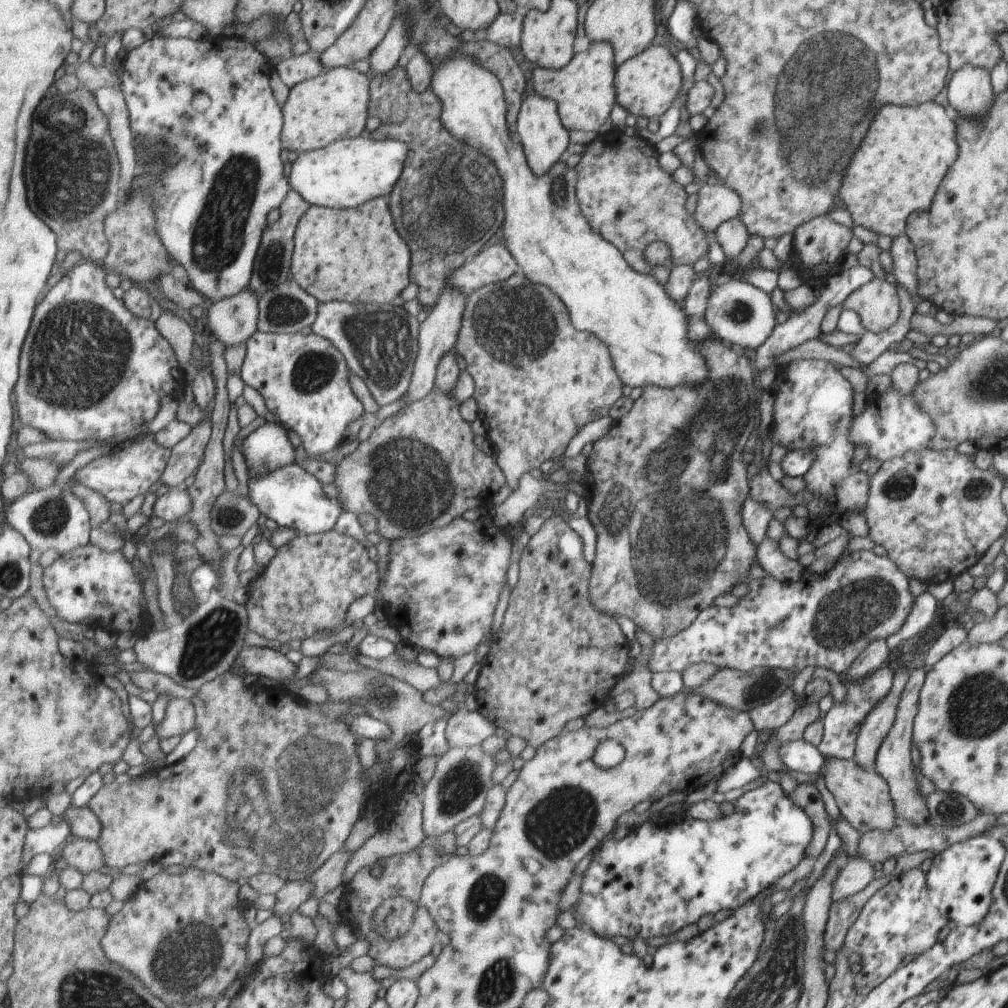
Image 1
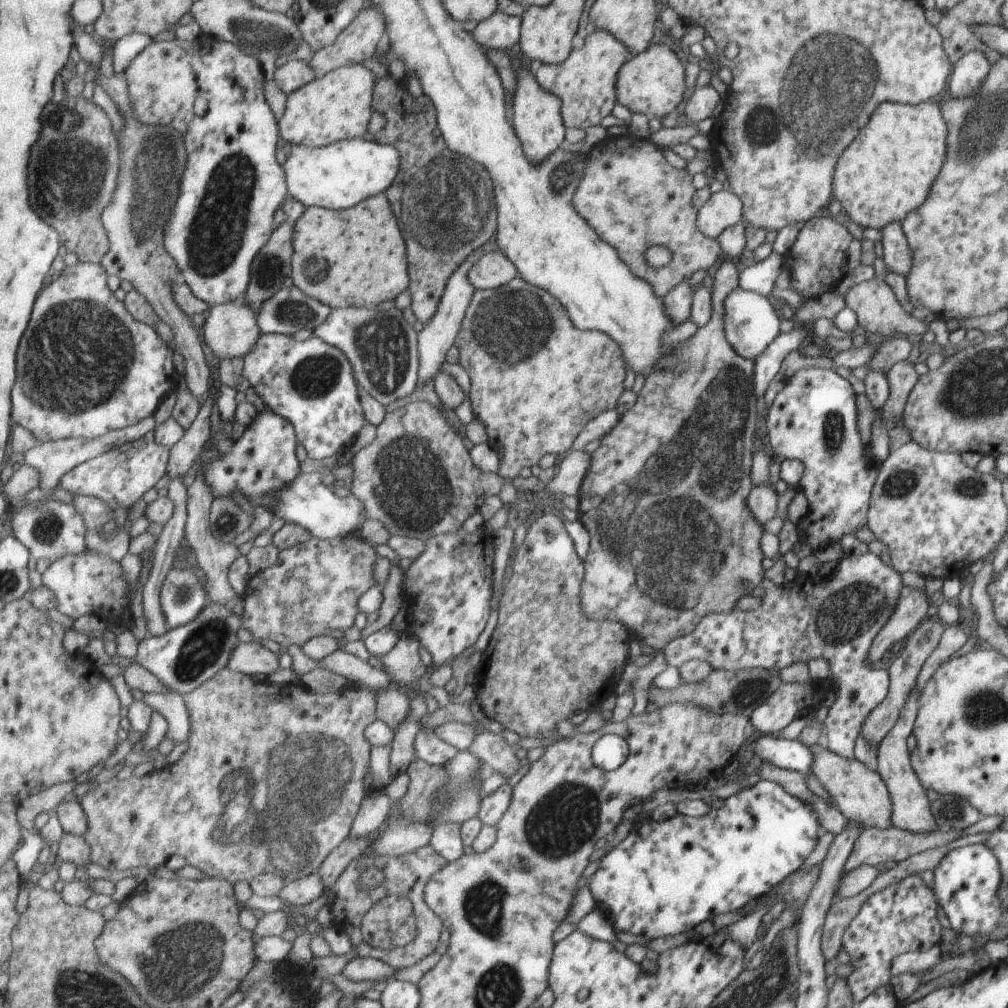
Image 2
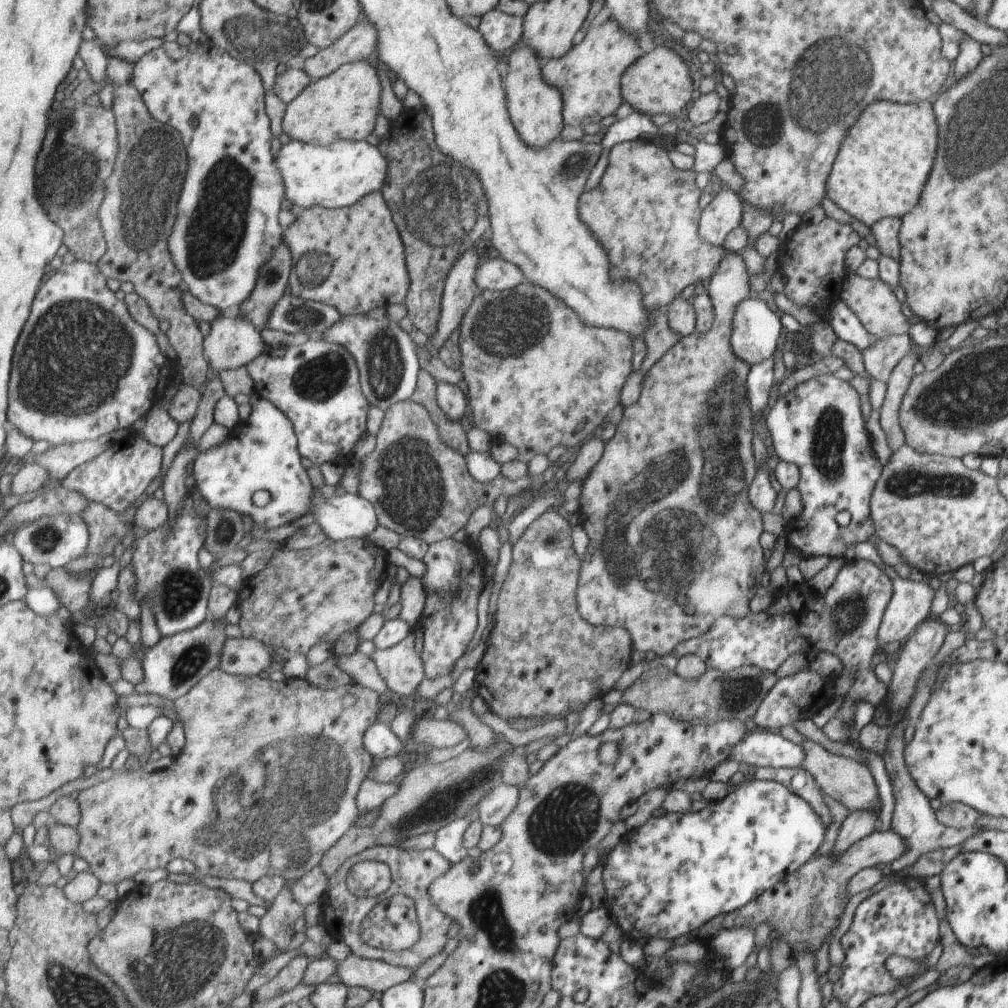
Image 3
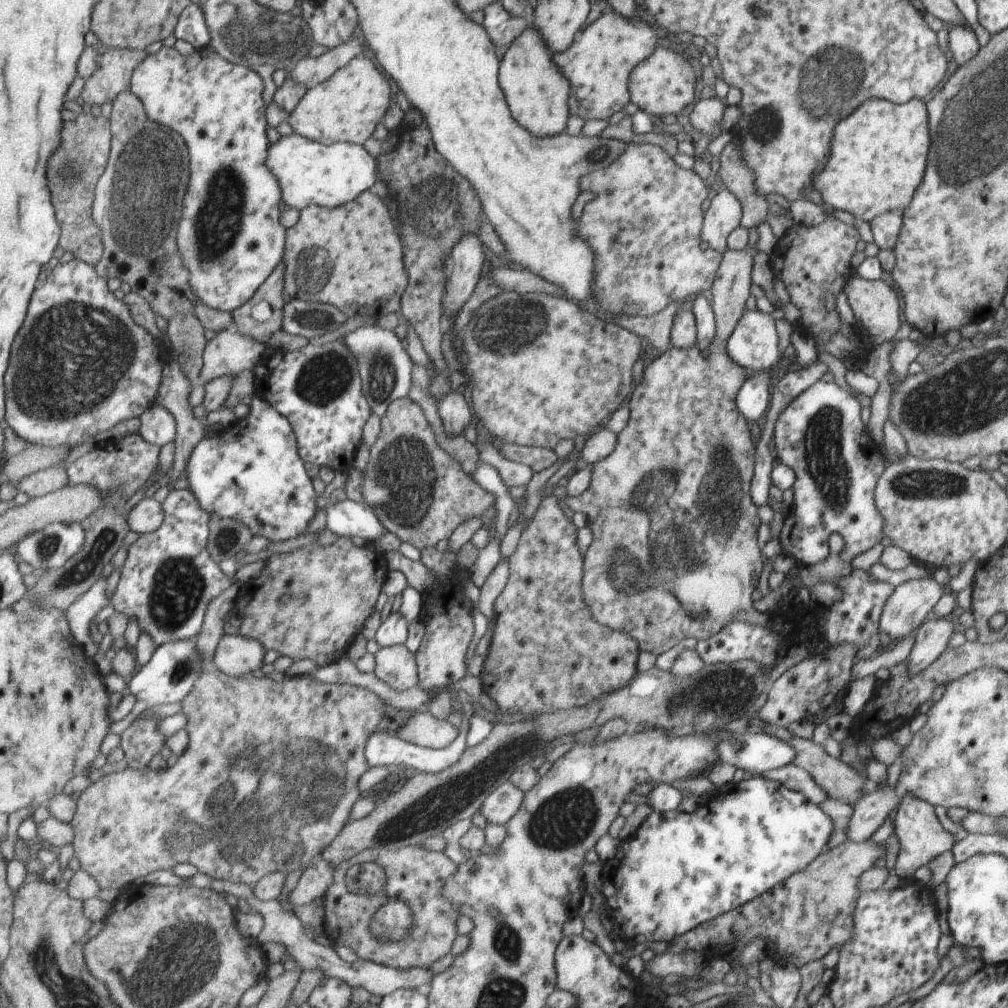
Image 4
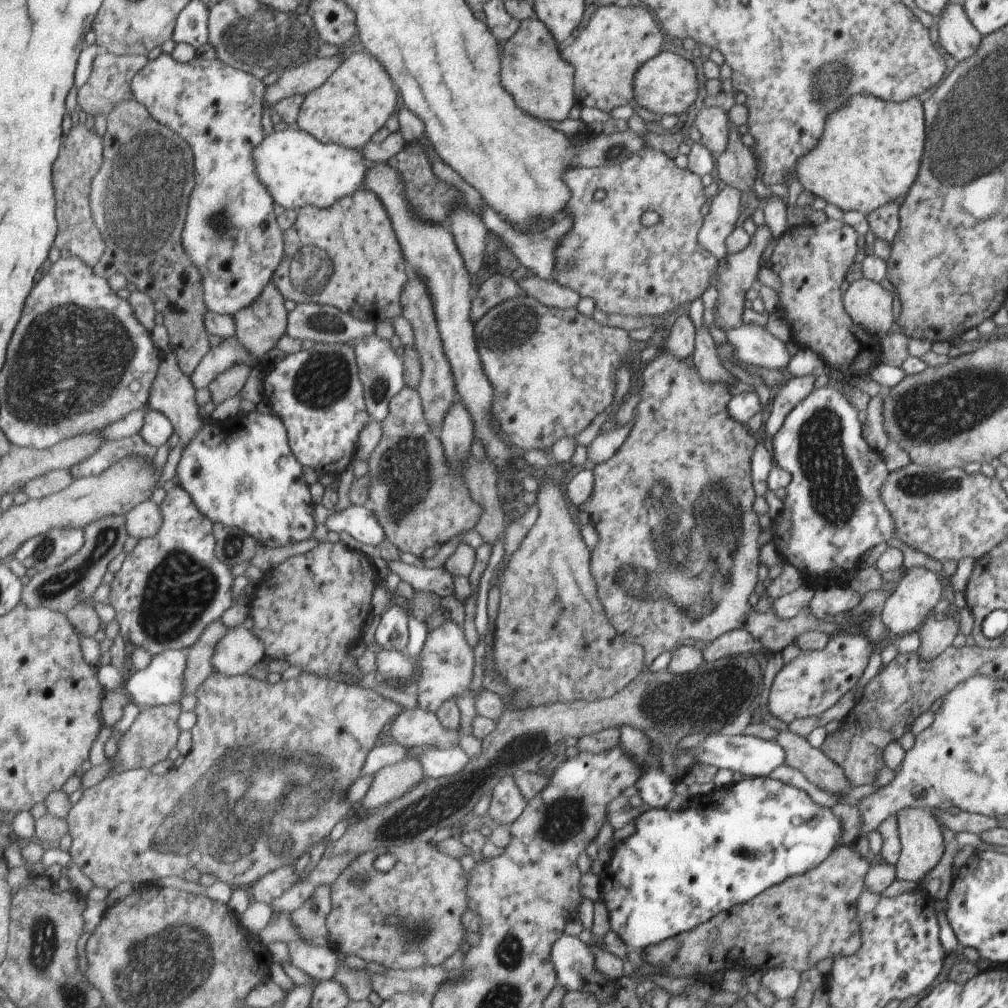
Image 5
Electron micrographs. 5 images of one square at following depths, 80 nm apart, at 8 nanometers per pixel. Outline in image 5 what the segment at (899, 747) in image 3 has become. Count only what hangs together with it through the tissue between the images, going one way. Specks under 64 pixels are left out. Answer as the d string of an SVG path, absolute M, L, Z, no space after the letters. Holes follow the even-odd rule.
M908 808L896 812L896 829L900 844L900 853L895 867L896 880L907 880L921 885L923 877L941 858L943 840L941 829L934 816L927 808Z

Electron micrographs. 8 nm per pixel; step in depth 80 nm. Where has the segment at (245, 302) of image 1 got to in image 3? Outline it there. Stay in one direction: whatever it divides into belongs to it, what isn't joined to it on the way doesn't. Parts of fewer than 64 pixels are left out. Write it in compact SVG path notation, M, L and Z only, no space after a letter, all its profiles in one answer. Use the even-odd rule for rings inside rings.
M222 315L211 323L211 326L210 333L205 336L204 351L210 367L215 368L219 374L224 370L234 371L241 367L247 367L266 349L263 336L254 328L252 323L242 317L229 318L229 316Z

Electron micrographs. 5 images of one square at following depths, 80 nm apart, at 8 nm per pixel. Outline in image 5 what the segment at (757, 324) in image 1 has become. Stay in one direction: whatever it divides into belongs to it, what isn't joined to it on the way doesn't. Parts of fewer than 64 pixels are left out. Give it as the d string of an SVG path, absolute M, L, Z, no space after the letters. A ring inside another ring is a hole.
M746 323L728 330L726 341L734 348L734 355L740 363L765 368L783 368L789 362L789 354L781 340L765 332L765 326Z

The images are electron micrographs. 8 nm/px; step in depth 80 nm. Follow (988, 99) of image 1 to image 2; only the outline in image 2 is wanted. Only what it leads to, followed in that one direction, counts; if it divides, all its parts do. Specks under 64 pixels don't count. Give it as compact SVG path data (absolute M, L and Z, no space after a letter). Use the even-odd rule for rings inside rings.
M970 50L962 54L959 60L953 63L947 90L949 97L966 97L976 93L977 88L983 88L989 65L981 51Z

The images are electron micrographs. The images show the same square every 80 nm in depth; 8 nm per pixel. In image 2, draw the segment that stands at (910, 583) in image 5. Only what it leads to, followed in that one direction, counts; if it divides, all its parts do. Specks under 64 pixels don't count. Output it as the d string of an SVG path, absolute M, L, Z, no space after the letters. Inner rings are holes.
M901 586L899 598L892 613L889 614L888 620L884 622L872 642L868 665L876 666L883 661L889 646L898 640L903 642L919 621L931 613L924 591Z

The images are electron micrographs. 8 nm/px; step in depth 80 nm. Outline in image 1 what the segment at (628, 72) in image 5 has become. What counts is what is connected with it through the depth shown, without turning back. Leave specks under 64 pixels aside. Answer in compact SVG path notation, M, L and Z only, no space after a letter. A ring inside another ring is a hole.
M607 41L587 42L587 46L586 49L578 52L563 69L539 66L532 72L532 86L535 92L542 97L557 101L560 121L569 130L599 130L616 101L616 92L613 92L615 51Z

